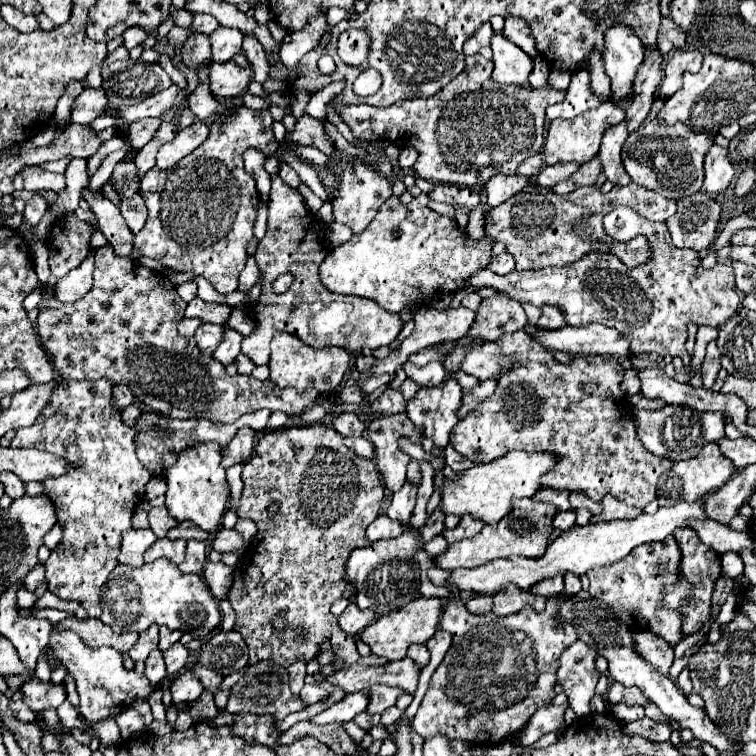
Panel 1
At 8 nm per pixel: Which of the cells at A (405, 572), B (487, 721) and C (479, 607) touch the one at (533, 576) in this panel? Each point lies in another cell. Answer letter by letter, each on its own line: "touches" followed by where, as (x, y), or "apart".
A: apart
B: touches (454, 584)
C: touches (481, 593)

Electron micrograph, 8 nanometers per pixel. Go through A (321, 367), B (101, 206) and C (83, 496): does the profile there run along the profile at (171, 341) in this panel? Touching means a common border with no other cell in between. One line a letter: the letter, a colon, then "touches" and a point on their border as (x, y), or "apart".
A: touches (295, 387)
B: touches (116, 252)
C: touches (88, 379)

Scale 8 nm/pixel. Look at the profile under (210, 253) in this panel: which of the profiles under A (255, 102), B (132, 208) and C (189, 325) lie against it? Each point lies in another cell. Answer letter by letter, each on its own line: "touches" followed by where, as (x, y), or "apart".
A: touches (252, 109)
B: touches (147, 212)
C: apart

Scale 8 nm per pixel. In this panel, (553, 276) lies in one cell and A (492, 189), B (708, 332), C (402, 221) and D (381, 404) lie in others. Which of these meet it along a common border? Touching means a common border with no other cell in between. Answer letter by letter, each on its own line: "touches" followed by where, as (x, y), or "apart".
A: apart
B: touches (709, 325)
C: touches (473, 273)
D: apart

